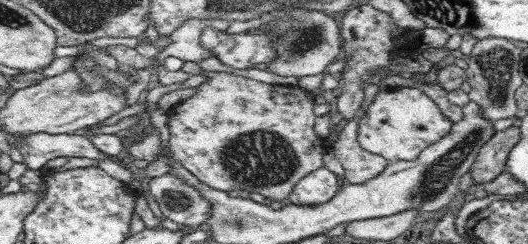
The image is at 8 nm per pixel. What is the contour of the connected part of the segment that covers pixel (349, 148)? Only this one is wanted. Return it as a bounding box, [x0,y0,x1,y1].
[331,83,388,184]

